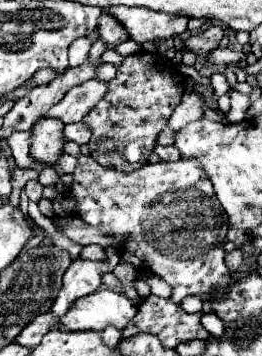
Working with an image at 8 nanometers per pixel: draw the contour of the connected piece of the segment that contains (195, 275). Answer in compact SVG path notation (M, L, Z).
M81 154L77 160L79 164L73 172L73 182L69 186L69 196L73 196L77 204L75 216L107 236L119 234L123 244L115 246L115 250L121 262L161 276L173 288L171 300L175 304L181 304L185 296L211 298L229 286L225 262L215 262L215 192L213 184L207 180L207 176L203 176L199 164L187 164L185 160L177 160L173 164L157 162L143 164L133 172L121 172L117 168L101 166L85 154Z

